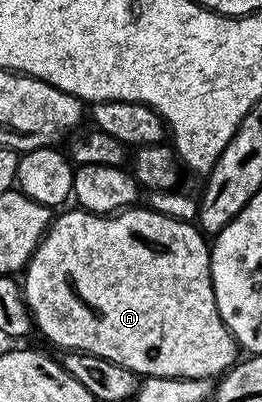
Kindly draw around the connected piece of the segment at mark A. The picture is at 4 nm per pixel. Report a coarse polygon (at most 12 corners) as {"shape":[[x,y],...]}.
{"shape":[[60,211],[21,273],[59,350],[211,380],[241,349],[194,223]]}

